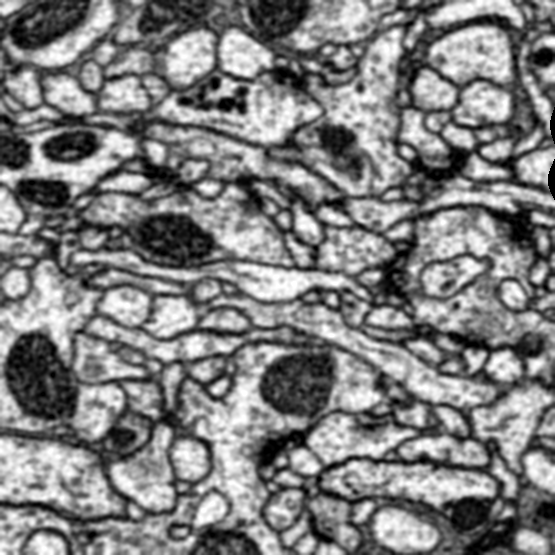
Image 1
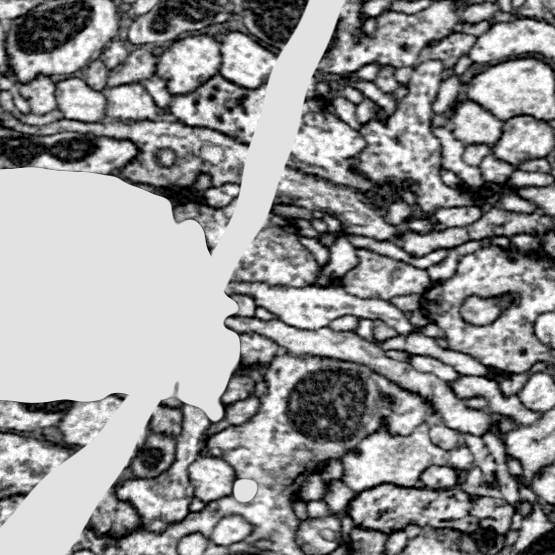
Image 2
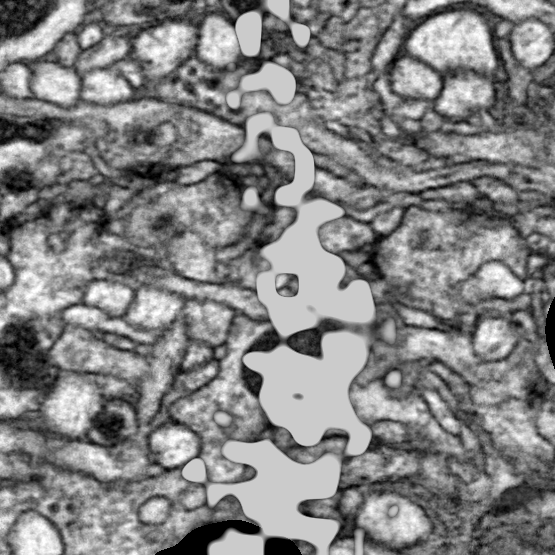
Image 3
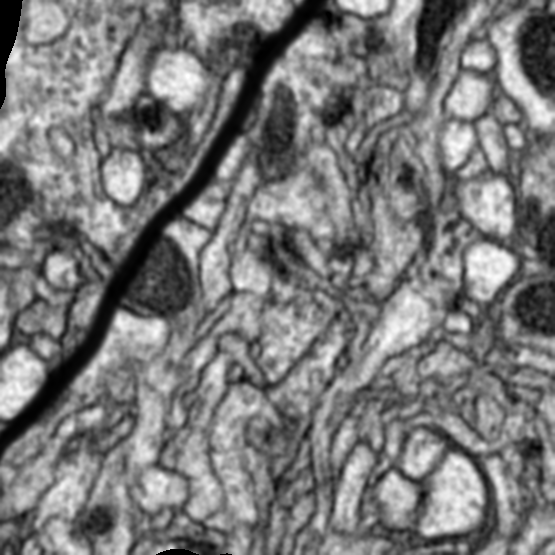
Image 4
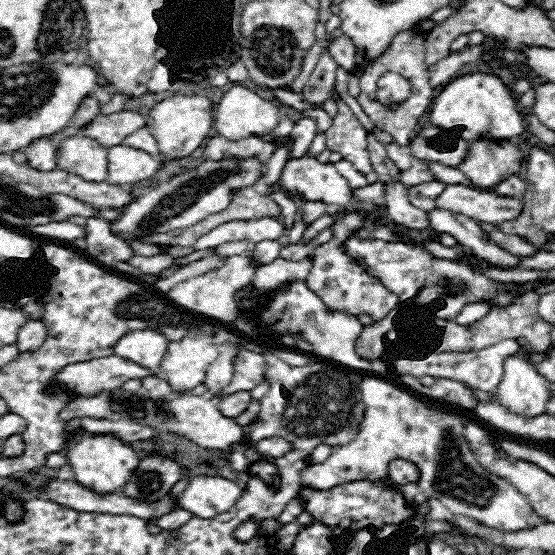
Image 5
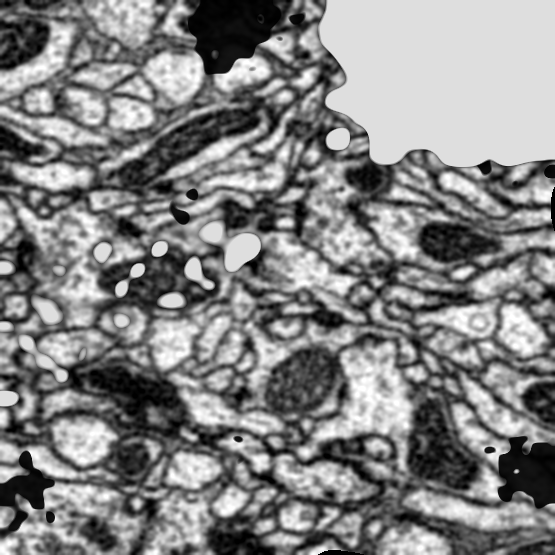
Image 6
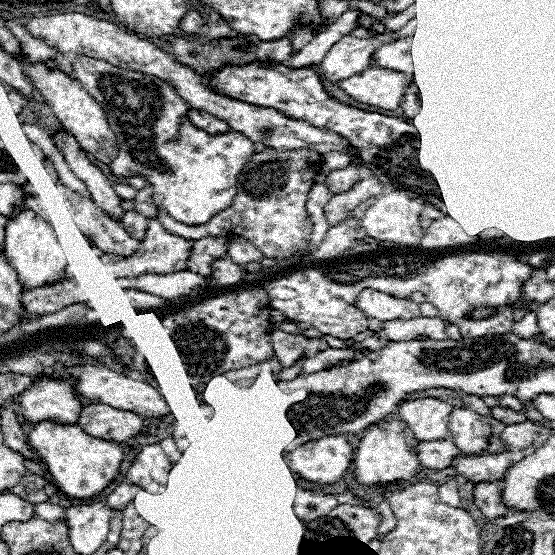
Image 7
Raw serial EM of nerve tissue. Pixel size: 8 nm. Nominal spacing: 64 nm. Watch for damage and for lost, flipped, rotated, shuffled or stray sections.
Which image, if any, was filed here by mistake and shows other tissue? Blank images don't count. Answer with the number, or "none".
none

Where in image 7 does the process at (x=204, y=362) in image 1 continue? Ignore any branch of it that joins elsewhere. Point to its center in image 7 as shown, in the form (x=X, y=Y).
(x=339, y=179)

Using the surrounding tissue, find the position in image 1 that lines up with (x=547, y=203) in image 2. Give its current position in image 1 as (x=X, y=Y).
(x=509, y=172)

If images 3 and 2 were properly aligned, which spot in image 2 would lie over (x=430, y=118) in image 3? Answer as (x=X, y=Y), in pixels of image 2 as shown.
(x=488, y=166)

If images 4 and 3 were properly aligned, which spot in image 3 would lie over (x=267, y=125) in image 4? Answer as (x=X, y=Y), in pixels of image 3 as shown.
(x=122, y=272)

